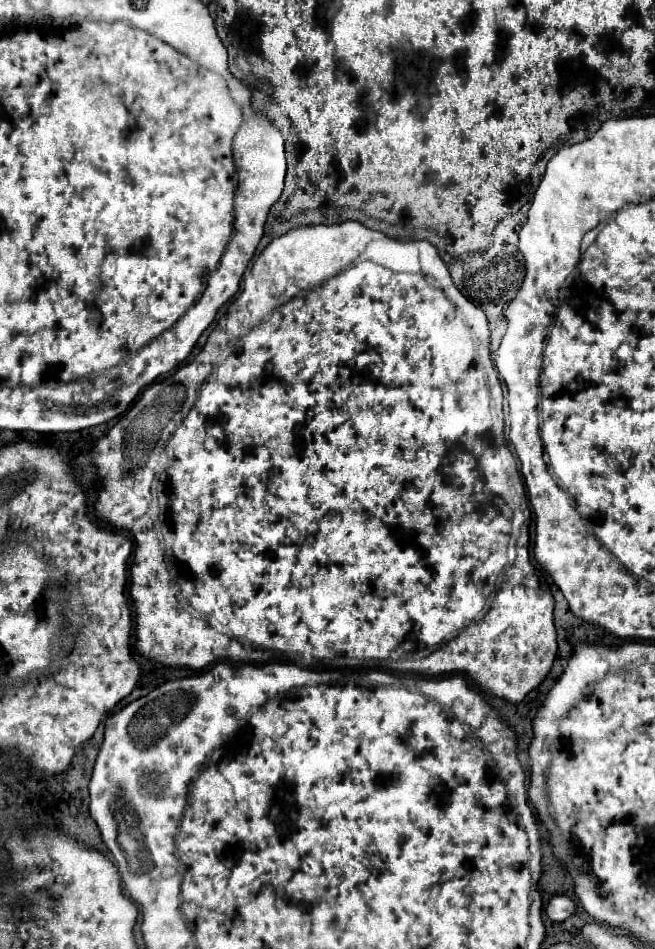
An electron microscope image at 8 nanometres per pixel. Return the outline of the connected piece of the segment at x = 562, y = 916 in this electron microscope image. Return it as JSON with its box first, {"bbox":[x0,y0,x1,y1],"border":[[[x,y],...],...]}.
{"bbox":[547,894,575,922],"border":[[[559,894],[559,896],[553,896],[553,898],[549,900],[547,916],[549,916],[553,922],[563,922],[563,920],[567,920],[573,912],[575,912],[575,902],[573,902],[569,896]]]}

